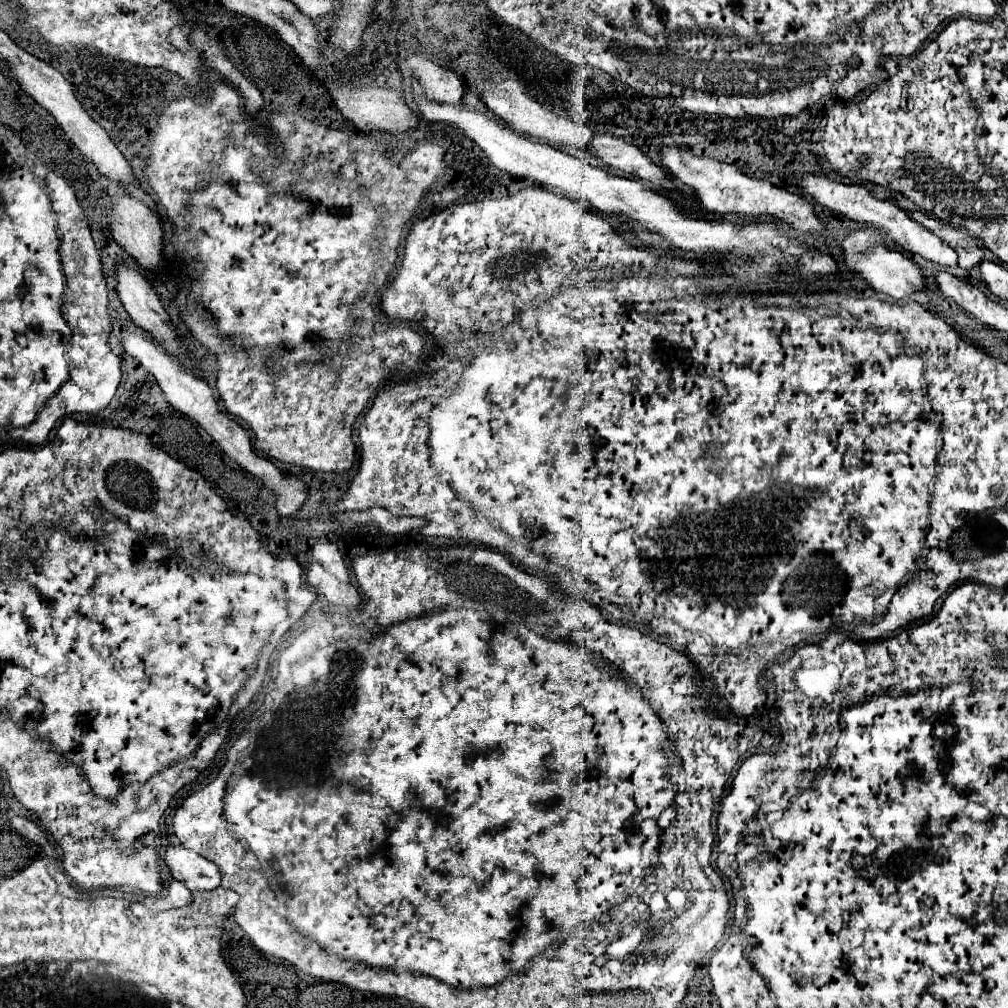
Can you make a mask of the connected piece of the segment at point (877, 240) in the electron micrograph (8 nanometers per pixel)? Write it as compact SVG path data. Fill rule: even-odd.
M857 230L847 234L843 240L843 250L845 250L845 256L843 256L845 266L849 270L865 278L877 292L883 292L895 300L907 300L913 292L919 292L921 288L927 286L925 276L921 274L921 268L915 262L911 262L907 256L885 248L883 234L877 230Z

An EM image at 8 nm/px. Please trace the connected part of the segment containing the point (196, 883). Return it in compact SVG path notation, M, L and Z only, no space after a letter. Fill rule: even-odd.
M183 846L169 848L165 854L165 862L171 868L173 878L179 878L179 882L183 882L191 892L213 890L221 884L217 866L211 860L207 860ZM175 870L179 870L181 874L175 874Z

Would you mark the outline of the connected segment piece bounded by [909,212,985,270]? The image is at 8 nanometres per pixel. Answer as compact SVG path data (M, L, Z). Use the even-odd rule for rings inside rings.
M909 212L909 218L915 220L917 224L921 224L931 234L935 234L945 244L949 244L959 254L959 266L963 270L973 270L985 260L985 254L979 248L977 240L973 236L969 236L965 230L955 230L953 226L949 226L941 220L929 218L925 212Z

